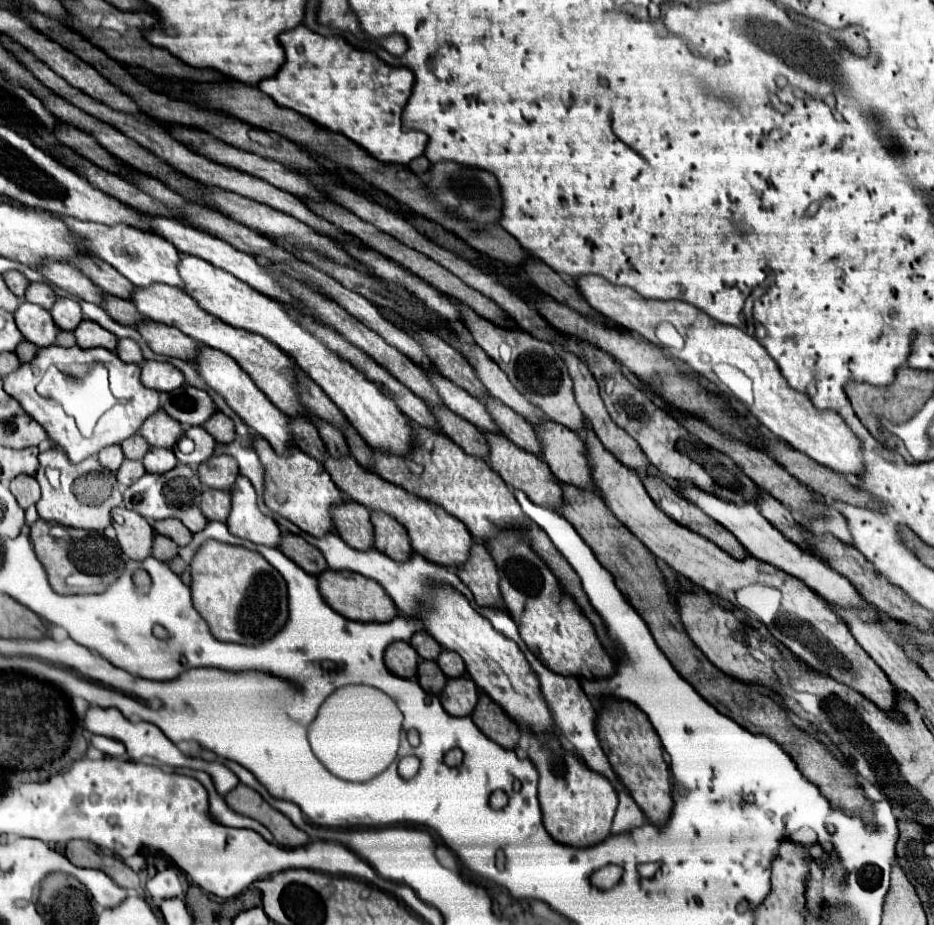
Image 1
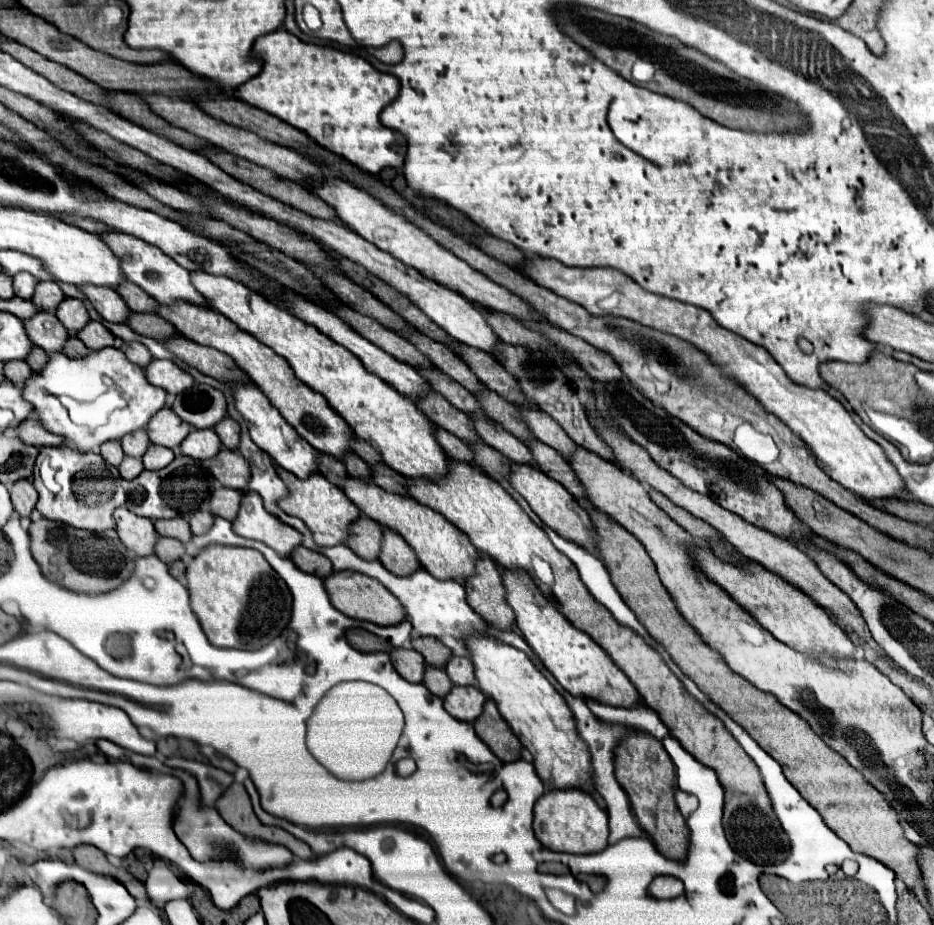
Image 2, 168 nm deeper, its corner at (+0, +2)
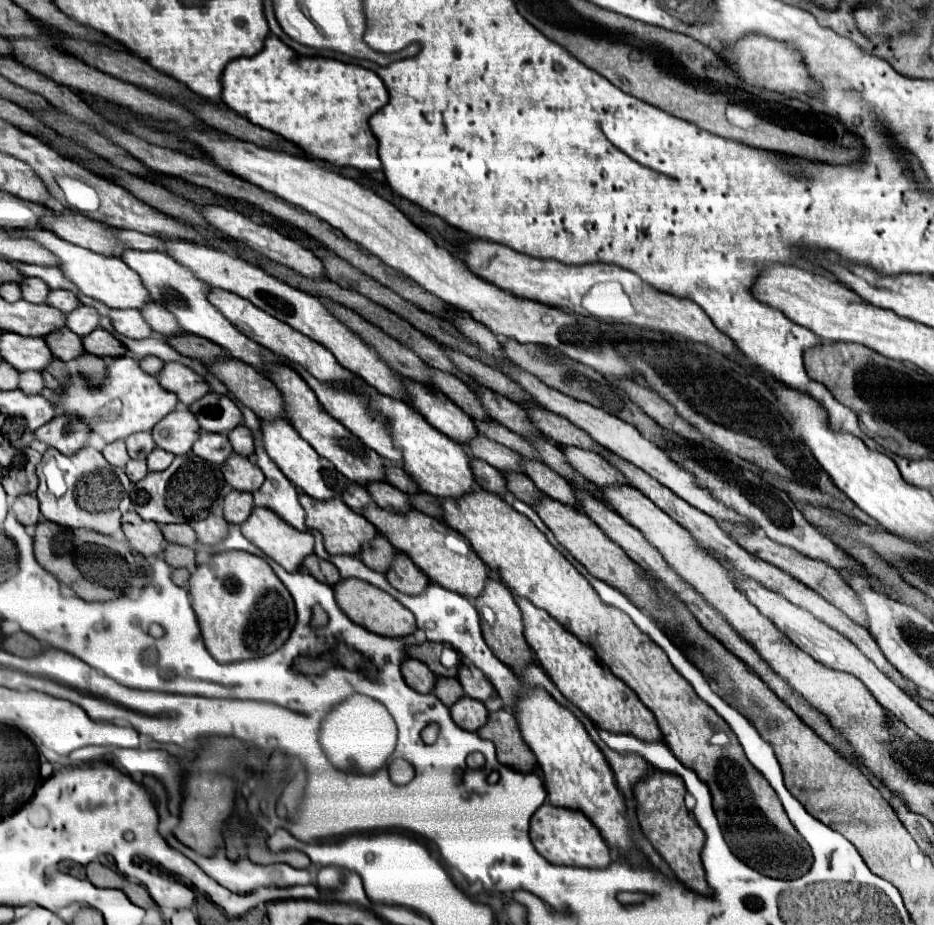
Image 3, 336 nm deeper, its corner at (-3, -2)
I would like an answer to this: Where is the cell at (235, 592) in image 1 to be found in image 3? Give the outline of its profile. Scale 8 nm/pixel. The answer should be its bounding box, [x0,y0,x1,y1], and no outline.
[188,550,296,664]

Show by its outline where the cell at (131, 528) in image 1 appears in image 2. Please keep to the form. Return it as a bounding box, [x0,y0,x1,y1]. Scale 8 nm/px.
[115,508,157,556]

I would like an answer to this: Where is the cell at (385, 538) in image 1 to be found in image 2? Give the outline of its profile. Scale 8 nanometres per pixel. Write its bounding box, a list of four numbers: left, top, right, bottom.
[379,528,419,576]

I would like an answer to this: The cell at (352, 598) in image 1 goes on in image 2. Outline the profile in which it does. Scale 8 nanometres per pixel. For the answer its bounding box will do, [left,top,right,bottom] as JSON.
[323,570,405,626]

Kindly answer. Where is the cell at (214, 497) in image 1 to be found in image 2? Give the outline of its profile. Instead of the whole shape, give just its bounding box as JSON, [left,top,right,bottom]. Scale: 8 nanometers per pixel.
[209,488,241,520]

